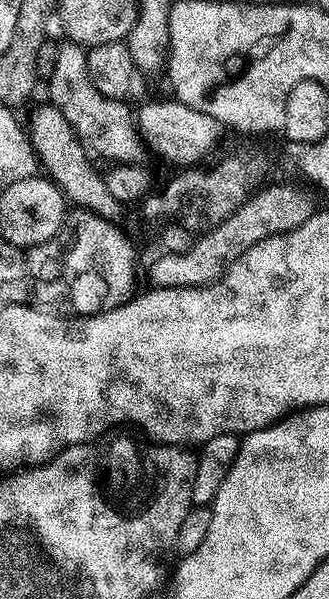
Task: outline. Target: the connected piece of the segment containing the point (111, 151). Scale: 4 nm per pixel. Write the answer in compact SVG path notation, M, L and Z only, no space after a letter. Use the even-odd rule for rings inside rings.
M62 42L55 57L55 73L47 81L49 87L48 102L66 118L78 141L90 156L98 155L114 163L141 163L147 148L137 130L134 112L129 111L128 102L103 97L87 73L86 48L77 43Z

